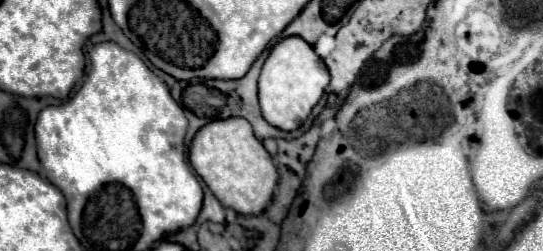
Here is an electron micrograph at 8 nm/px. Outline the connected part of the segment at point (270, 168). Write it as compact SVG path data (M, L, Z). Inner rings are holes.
M243 117L215 119L201 127L189 147L189 161L203 177L213 195L241 215L259 215L271 201L277 185L277 169L267 149L257 141L253 129Z

